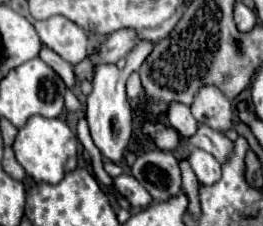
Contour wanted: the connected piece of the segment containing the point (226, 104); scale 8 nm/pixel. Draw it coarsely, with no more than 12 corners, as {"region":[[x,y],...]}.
{"region":[[201,86],[191,102],[197,122],[231,128],[231,100],[217,86]]}

